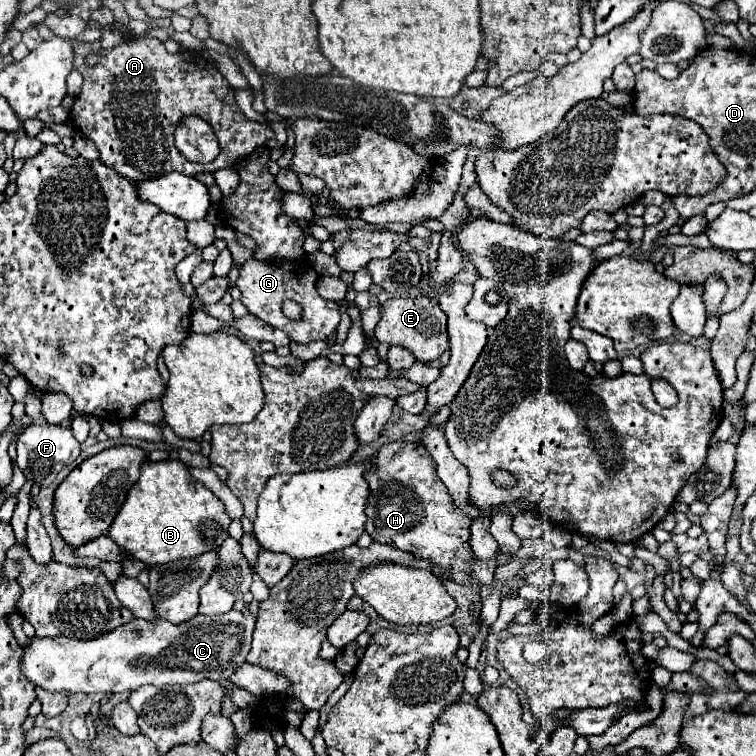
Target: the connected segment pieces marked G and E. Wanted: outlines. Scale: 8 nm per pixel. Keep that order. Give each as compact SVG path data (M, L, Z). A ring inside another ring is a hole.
M248 260L240 268L240 276L236 280L236 288L242 292L242 304L248 308L248 312L272 328L280 328L288 334L292 342L310 344L316 340L326 340L328 334L340 324L340 308L336 302L324 300L316 292L316 280L318 274L310 266L308 260L292 260L292 262L262 262L262 260ZM286 300L292 300L302 306L302 318L292 320L284 316L282 304Z
M394 298L382 304L382 318L376 324L374 336L380 343L402 344L408 348L414 358L422 364L428 364L448 348L448 334L446 334L446 314L440 310L438 300L434 298Z

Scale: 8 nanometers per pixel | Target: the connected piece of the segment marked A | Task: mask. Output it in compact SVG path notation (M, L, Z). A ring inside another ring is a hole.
M146 32L130 36L124 44L110 50L102 48L100 64L88 68L84 56L98 50L98 44L100 40L76 42L74 70L84 76L84 86L74 100L70 118L74 126L96 144L100 160L116 170L116 174L140 182L174 170L186 176L214 172L218 168L236 166L256 146L264 146L274 138L270 124L254 122L244 116L234 98L236 88L232 88L218 68L200 52L180 50L178 54L168 54L164 42L148 38ZM192 114L206 120L212 130L216 130L216 138L220 138L220 154L208 164L186 160L174 146L174 132L180 120Z

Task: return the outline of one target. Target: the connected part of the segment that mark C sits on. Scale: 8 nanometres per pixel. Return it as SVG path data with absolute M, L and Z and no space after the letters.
M230 610L220 616L204 616L196 614L192 620L186 620L184 624L172 624L168 620L140 620L134 618L128 624L122 624L120 628L94 638L94 640L74 640L74 638L38 638L34 636L24 648L20 658L20 670L24 676L48 690L48 692L100 692L100 694L114 694L114 692L132 692L144 684L154 684L158 688L170 686L170 684L192 684L204 678L220 680L224 676L230 676L246 658L250 644L252 644L252 632L254 632L256 618L252 614L244 616L242 612Z

